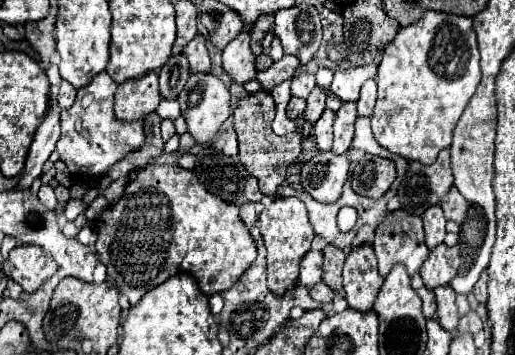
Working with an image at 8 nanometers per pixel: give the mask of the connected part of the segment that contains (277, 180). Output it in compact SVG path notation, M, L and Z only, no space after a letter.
M260 91L242 99L234 111L234 129L238 133L238 145L240 145L238 159L244 165L244 169L258 179L258 187L264 195L276 195L276 187L286 179L286 169L292 161L296 161L302 145L300 133L288 133L278 137L272 131L272 121L274 121L274 99L268 91Z

